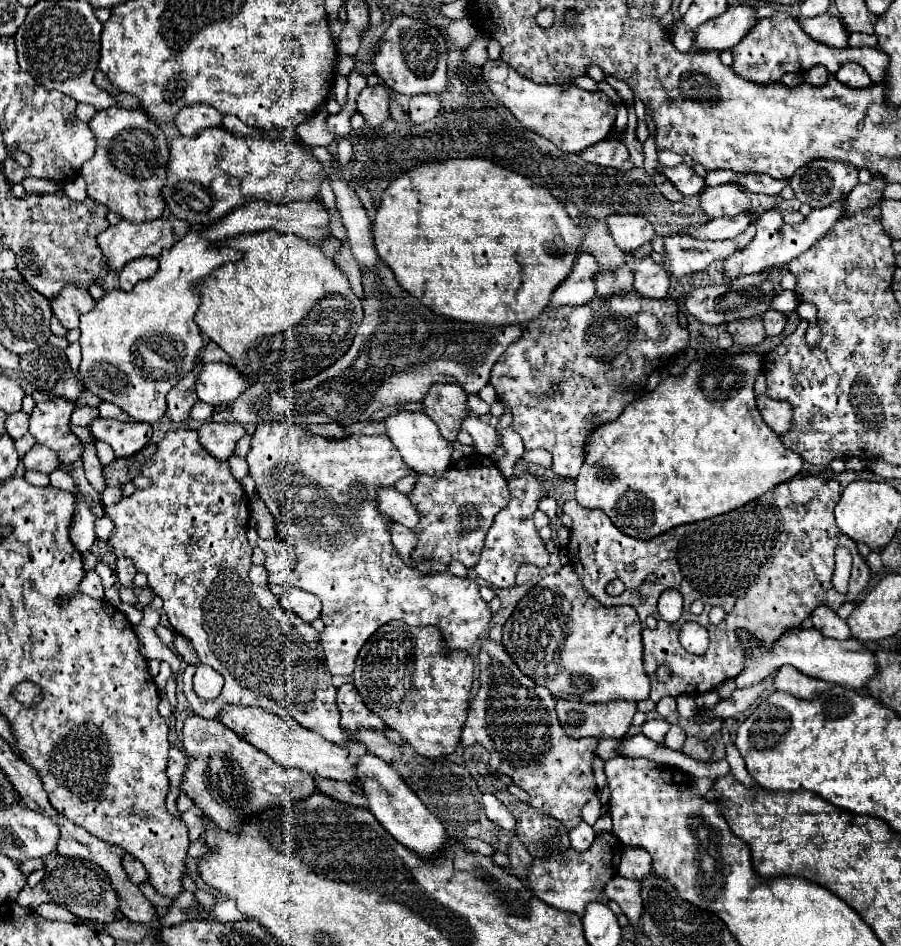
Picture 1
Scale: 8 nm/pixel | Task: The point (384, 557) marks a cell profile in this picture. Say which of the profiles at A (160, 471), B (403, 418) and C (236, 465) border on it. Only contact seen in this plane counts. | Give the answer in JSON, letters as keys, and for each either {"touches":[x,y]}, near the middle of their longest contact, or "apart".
{"A":{"touches":[324,656]},"B":{"touches":[399,453]},"C":{"touches":[247,464]}}

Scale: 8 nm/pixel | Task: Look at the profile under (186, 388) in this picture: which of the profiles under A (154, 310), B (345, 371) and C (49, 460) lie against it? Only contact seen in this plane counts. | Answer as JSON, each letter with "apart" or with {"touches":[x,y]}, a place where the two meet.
{"A":{"touches":[175,385]},"B":"apart","C":"apart"}

